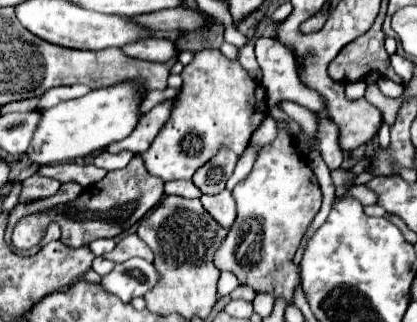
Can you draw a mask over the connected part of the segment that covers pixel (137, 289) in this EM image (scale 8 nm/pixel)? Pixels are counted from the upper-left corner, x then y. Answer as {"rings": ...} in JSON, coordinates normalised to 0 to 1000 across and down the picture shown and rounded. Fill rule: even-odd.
{"rings":[[[314,801],[295,820],[281,820],[271,845],[247,863],[247,894],[281,913],[295,938],[309,938],[324,919],[348,919],[367,888],[376,888],[381,851],[362,814],[338,801]]]}

